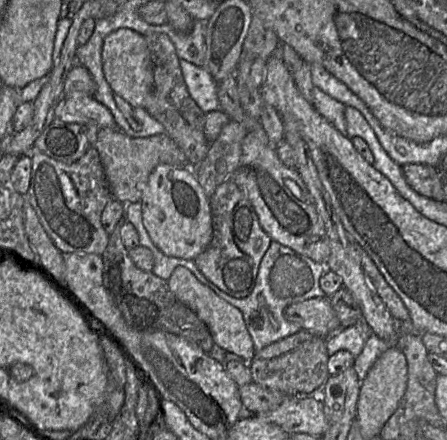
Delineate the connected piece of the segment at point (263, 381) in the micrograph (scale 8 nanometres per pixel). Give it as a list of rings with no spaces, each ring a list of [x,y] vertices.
[[[314,336],[293,350],[280,356],[262,359],[255,358],[250,362],[252,382],[266,388],[277,390],[287,395],[310,394],[322,387],[329,377],[327,337]]]

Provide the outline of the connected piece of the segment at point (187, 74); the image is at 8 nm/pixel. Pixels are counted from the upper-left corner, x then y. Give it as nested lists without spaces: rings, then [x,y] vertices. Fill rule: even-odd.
[[[179,59],[179,65],[188,93],[204,112],[220,110],[218,83],[204,66]]]

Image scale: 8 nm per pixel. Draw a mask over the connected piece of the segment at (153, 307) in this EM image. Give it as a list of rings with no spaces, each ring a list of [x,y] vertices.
[[[124,210],[122,218],[109,234],[108,245],[102,255],[103,283],[111,300],[131,328],[138,331],[168,332],[194,343],[203,352],[208,353],[214,341],[207,326],[174,296],[166,280],[157,277],[152,271],[140,270],[131,260],[121,237],[121,229],[126,220]]]

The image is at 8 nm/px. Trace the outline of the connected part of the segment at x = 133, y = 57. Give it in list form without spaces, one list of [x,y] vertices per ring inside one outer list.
[[[118,29],[110,33],[102,46],[102,69],[112,91],[132,107],[142,107],[153,89],[153,62],[145,36],[132,29]]]

